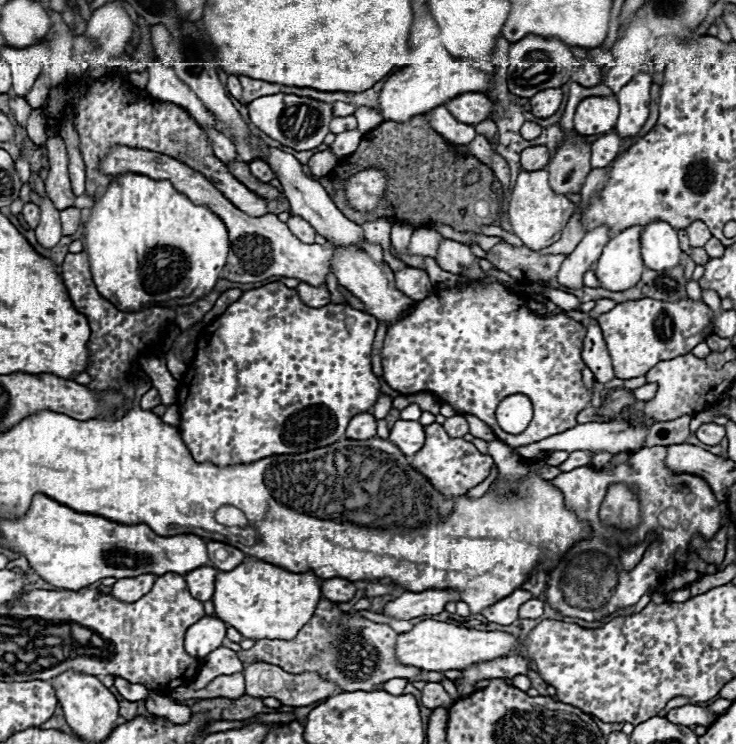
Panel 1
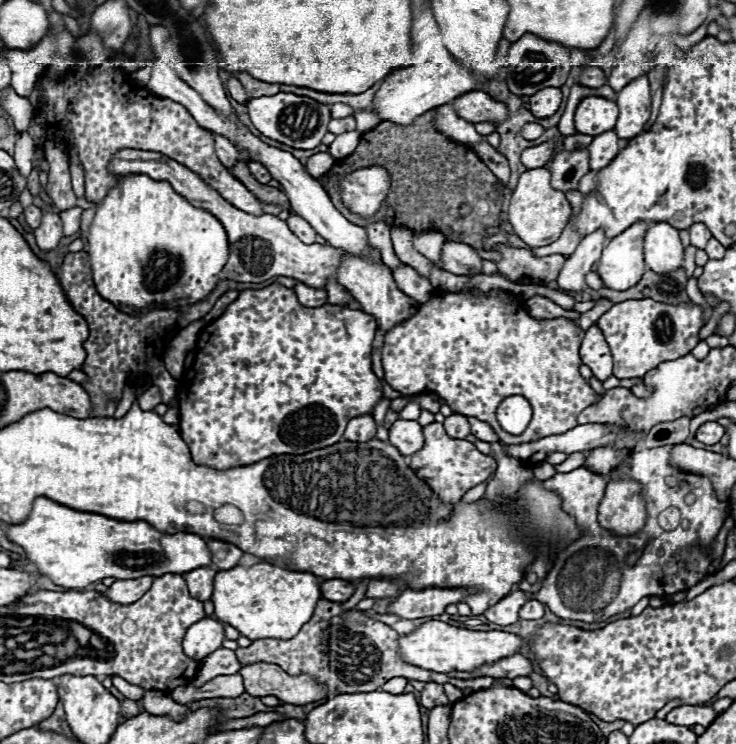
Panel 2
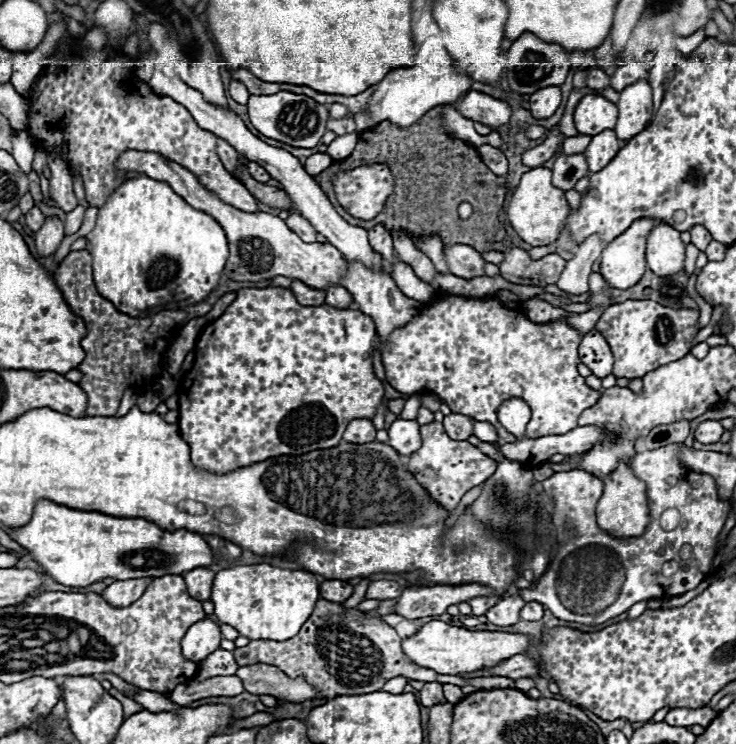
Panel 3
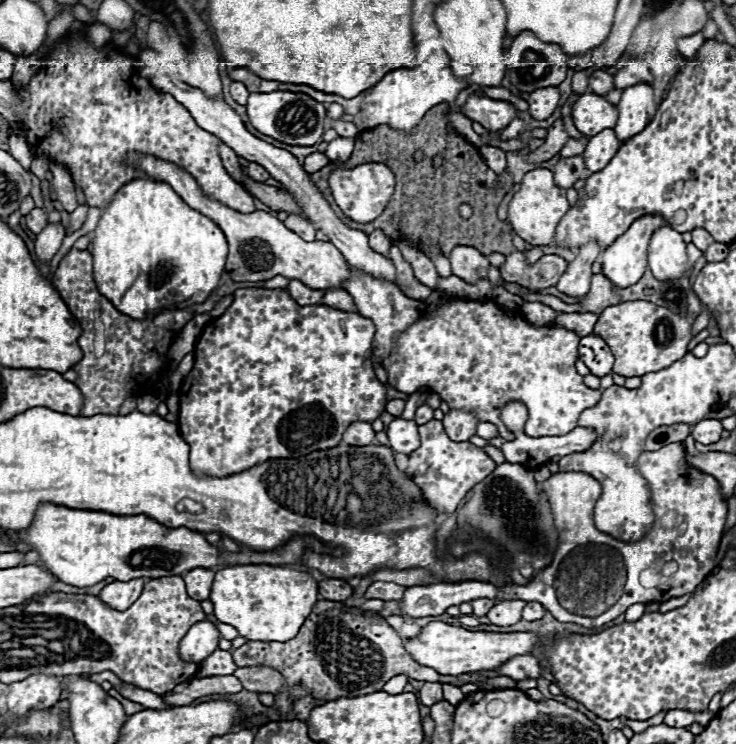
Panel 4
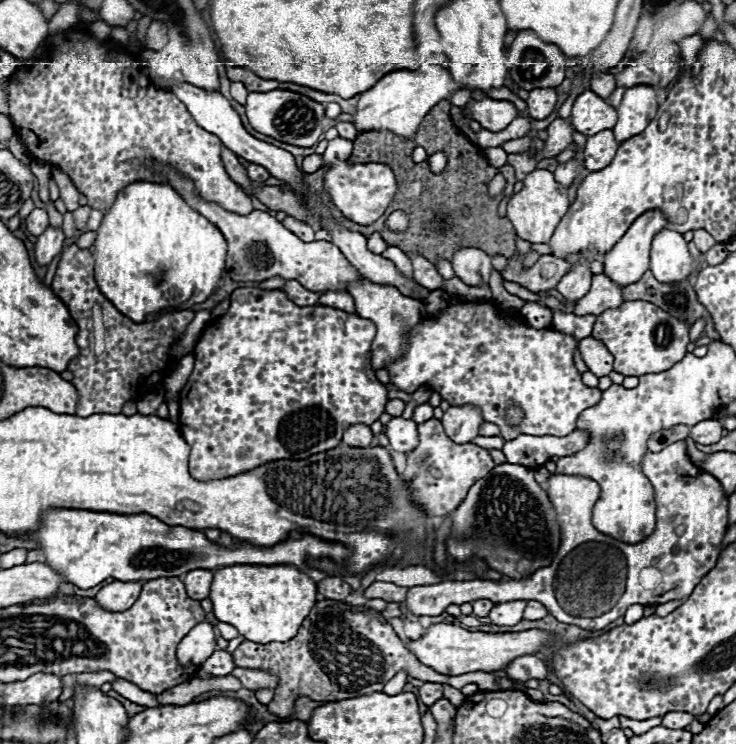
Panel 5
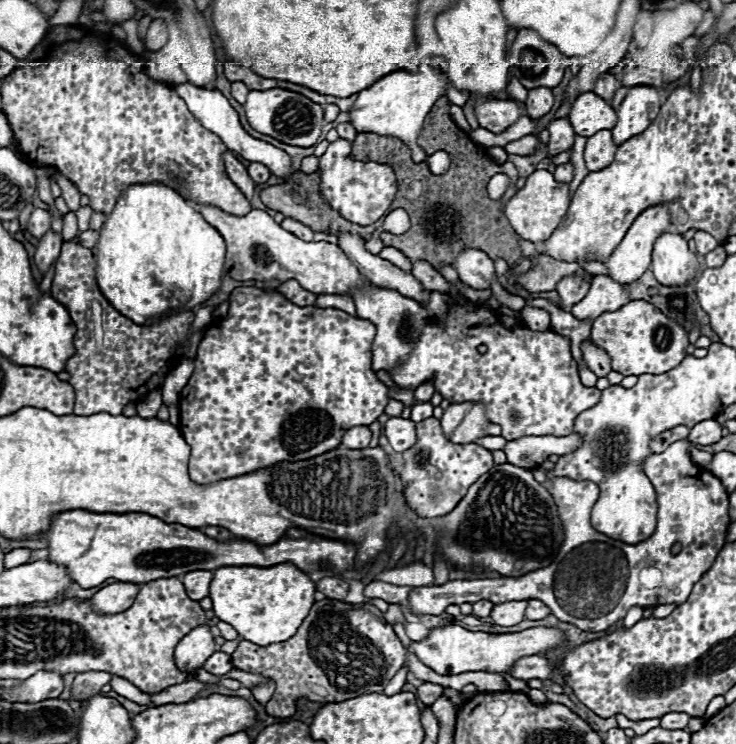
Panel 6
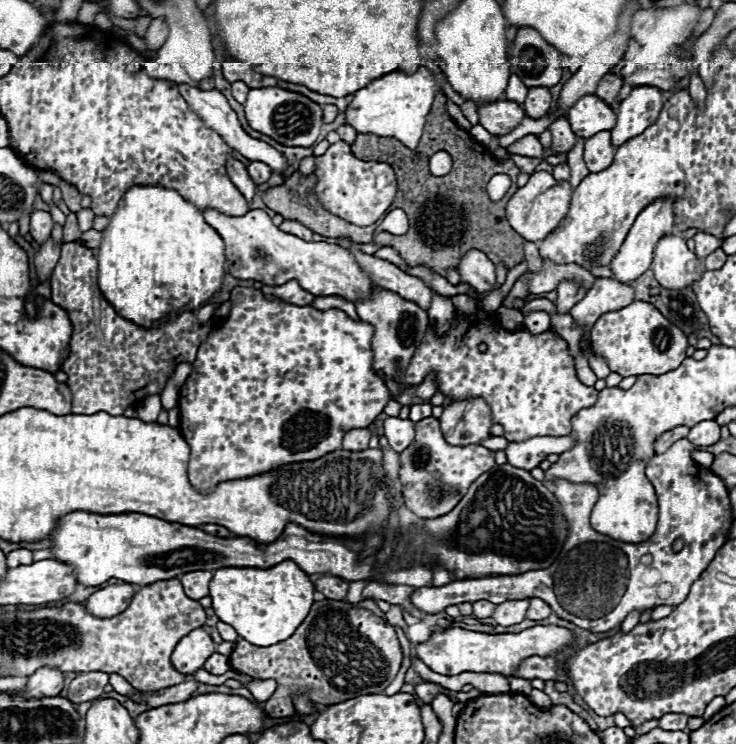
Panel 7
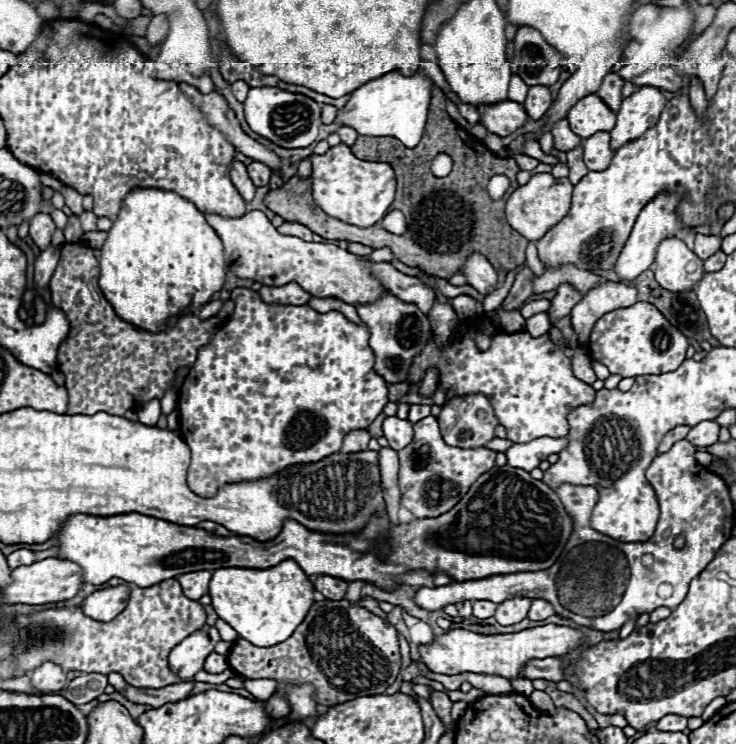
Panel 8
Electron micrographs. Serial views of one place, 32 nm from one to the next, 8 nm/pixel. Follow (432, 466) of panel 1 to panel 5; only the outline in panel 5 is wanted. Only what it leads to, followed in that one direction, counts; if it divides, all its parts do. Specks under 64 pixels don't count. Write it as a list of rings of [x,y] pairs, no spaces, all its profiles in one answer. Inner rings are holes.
[[[436,418],[418,424],[418,434],[420,434],[420,444],[406,454],[408,466],[402,472],[402,476],[404,480],[410,480],[414,488],[412,494],[414,504],[420,504],[430,516],[446,516],[460,506],[472,484],[476,484],[480,478],[490,474],[490,470],[496,464],[484,448],[470,442],[468,444],[452,442],[444,434],[444,428]]]

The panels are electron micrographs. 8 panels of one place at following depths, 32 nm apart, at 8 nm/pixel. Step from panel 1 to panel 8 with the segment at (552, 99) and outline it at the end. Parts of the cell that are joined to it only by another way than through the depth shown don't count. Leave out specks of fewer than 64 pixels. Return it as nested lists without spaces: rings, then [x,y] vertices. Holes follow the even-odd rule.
[[[530,86],[528,96],[524,100],[524,108],[532,120],[540,120],[548,108],[552,106],[552,96],[548,86]]]

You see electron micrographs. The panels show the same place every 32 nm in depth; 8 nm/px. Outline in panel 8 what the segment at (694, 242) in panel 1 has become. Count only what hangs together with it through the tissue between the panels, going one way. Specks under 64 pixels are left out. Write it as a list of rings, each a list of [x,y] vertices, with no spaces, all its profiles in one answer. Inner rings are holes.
[[[696,234],[696,246],[694,252],[698,258],[706,260],[708,256],[712,256],[716,250],[720,250],[720,236],[706,236],[706,234]]]

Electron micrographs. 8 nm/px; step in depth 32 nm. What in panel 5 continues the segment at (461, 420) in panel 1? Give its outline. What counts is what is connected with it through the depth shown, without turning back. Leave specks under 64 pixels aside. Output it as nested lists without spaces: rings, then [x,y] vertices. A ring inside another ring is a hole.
[[[448,408],[442,418],[444,432],[456,442],[464,444],[470,442],[474,436],[478,436],[478,428],[482,424],[482,416],[476,408]]]

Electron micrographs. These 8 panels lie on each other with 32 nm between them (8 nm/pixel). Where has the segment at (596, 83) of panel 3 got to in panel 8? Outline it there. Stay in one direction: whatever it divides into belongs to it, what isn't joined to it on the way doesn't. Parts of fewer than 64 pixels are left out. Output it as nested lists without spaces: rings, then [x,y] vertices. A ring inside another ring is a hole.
[[[606,74],[596,94],[616,112],[620,108],[620,102],[622,102],[622,96],[620,96],[622,86],[624,86],[624,80],[618,74]]]

